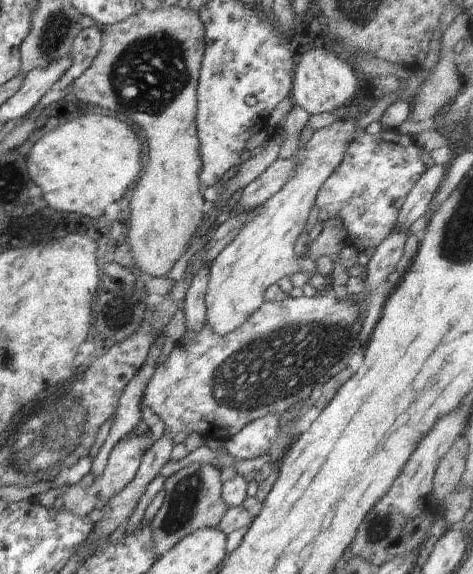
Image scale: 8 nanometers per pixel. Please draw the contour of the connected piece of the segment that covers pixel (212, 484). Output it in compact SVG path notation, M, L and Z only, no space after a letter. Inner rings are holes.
M205 462L189 464L166 478L162 506L152 518L153 540L157 557L163 556L187 535L204 528L218 528L228 506L222 499L221 471Z

